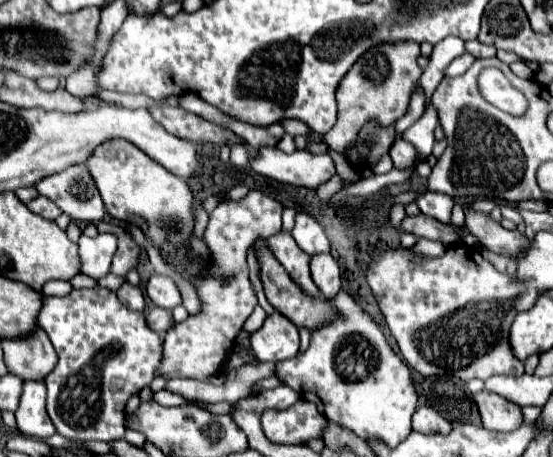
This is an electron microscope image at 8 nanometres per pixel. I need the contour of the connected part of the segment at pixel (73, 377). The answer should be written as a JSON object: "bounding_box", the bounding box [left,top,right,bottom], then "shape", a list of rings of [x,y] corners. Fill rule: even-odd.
{"bounding_box":[39,287,163,441],"shape":[[[103,287],[73,289],[65,297],[47,297],[39,313],[39,327],[49,335],[59,363],[45,377],[47,413],[57,433],[79,441],[117,441],[125,435],[125,403],[131,395],[149,385],[159,369],[163,345],[159,335],[147,327],[145,313],[127,309],[113,291]]]}

